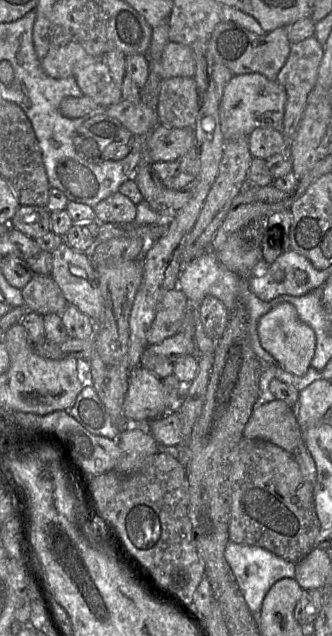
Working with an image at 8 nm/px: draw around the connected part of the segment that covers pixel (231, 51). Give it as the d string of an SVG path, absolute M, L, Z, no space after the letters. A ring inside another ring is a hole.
M220 22L214 28L207 46L207 60L210 67L215 63L225 65L233 75L260 73L269 80L276 80L290 53L291 43L287 27L279 27L264 35L257 35L235 24Z

